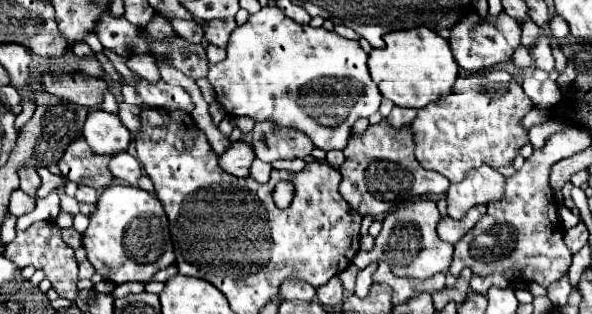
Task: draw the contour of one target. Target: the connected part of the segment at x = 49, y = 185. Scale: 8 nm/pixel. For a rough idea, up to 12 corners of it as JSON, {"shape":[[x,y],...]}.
{"shape":[[47,168],[37,170],[41,186],[37,190],[39,198],[49,192],[59,190],[63,178],[49,172]]}

